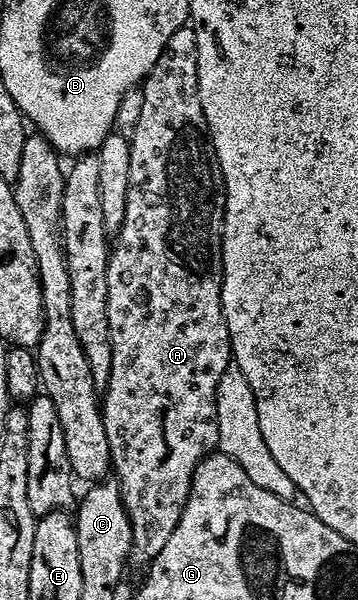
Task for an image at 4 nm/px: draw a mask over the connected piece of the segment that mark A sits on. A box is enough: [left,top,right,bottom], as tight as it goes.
[101,25,233,561]

